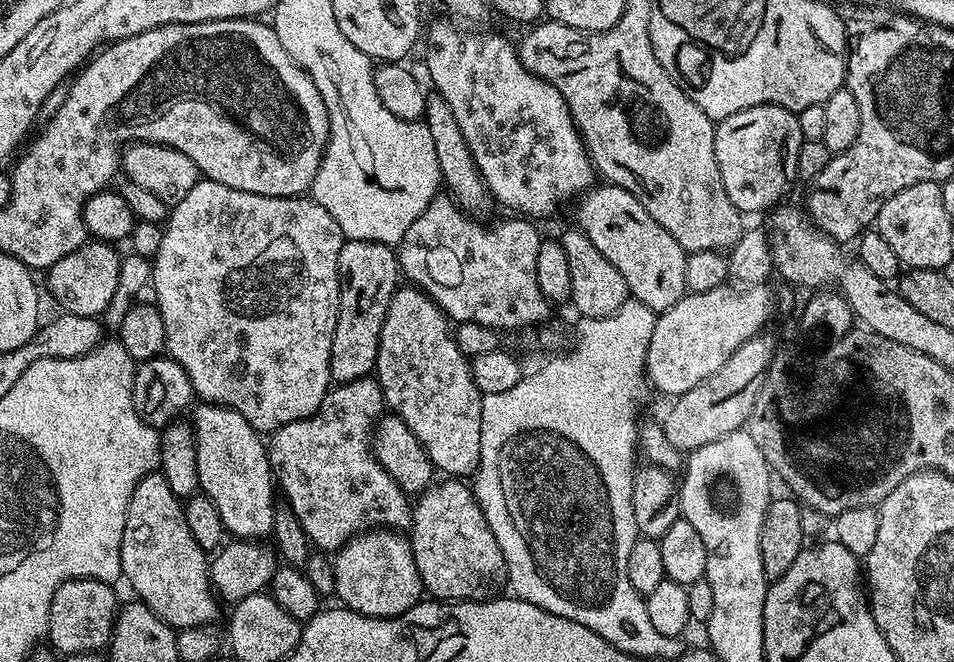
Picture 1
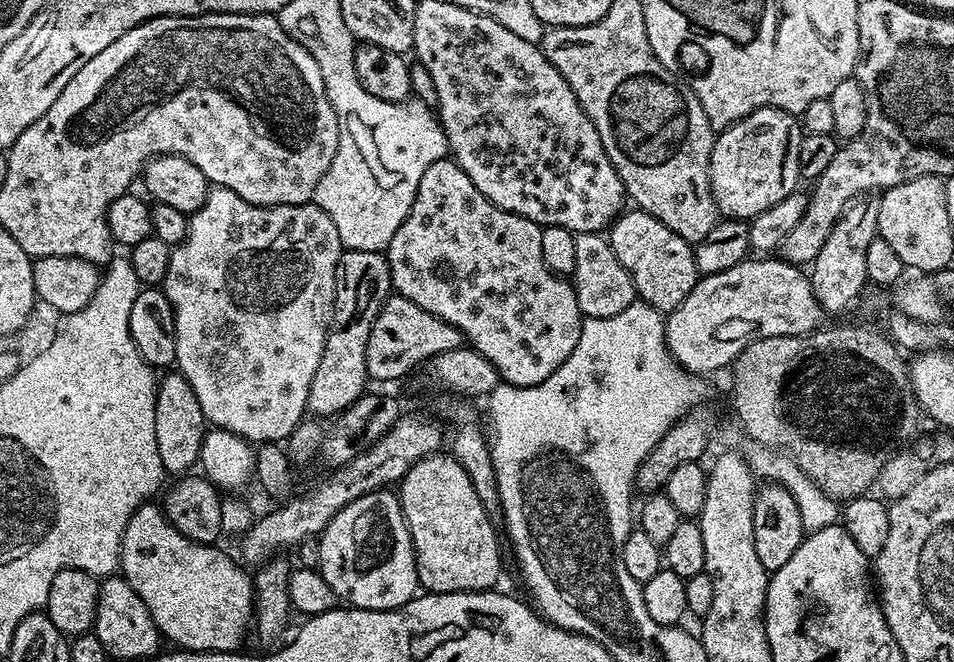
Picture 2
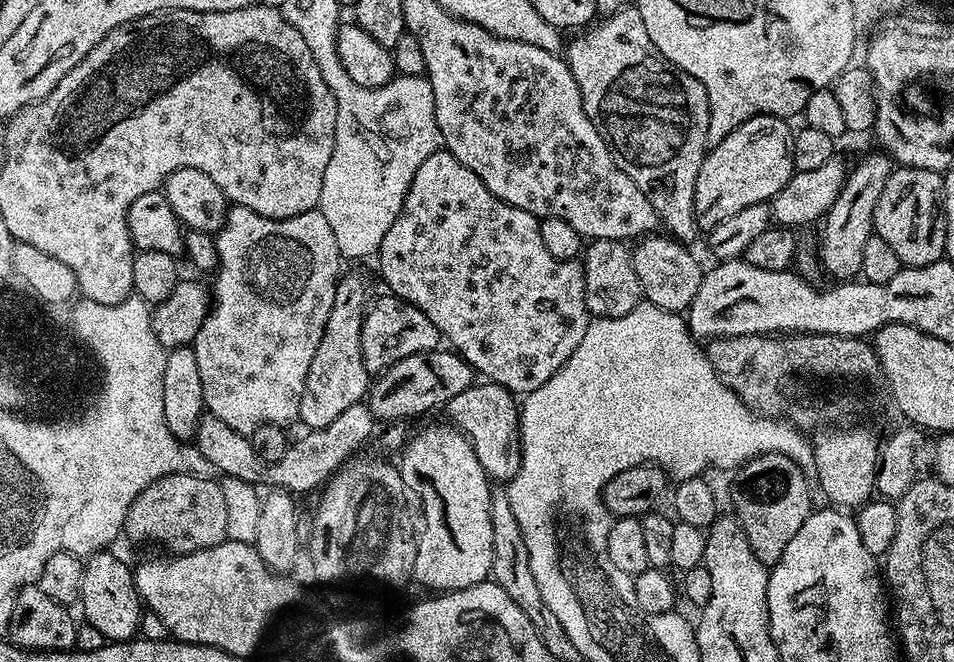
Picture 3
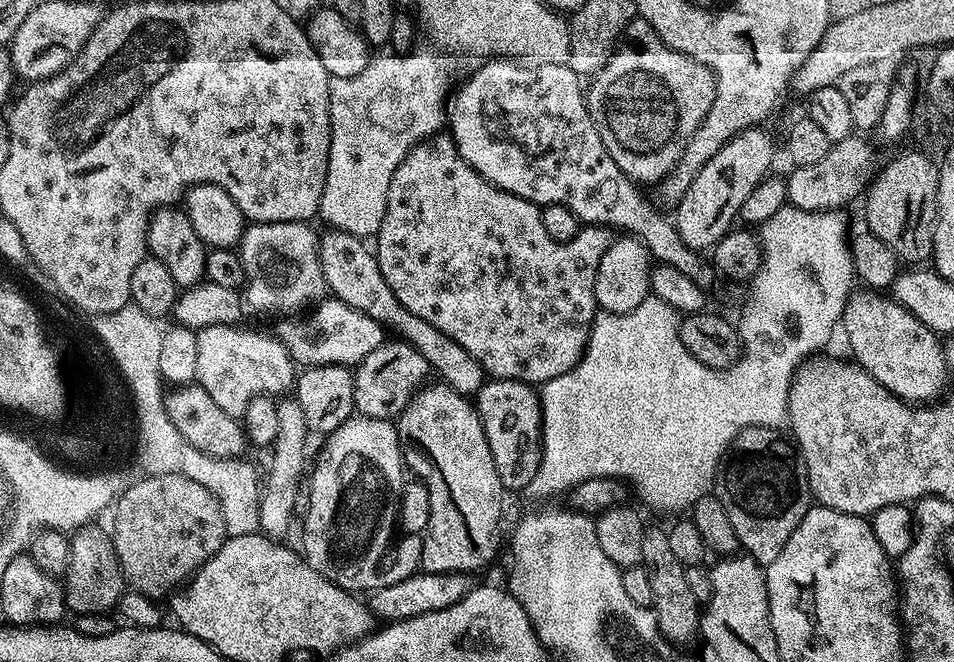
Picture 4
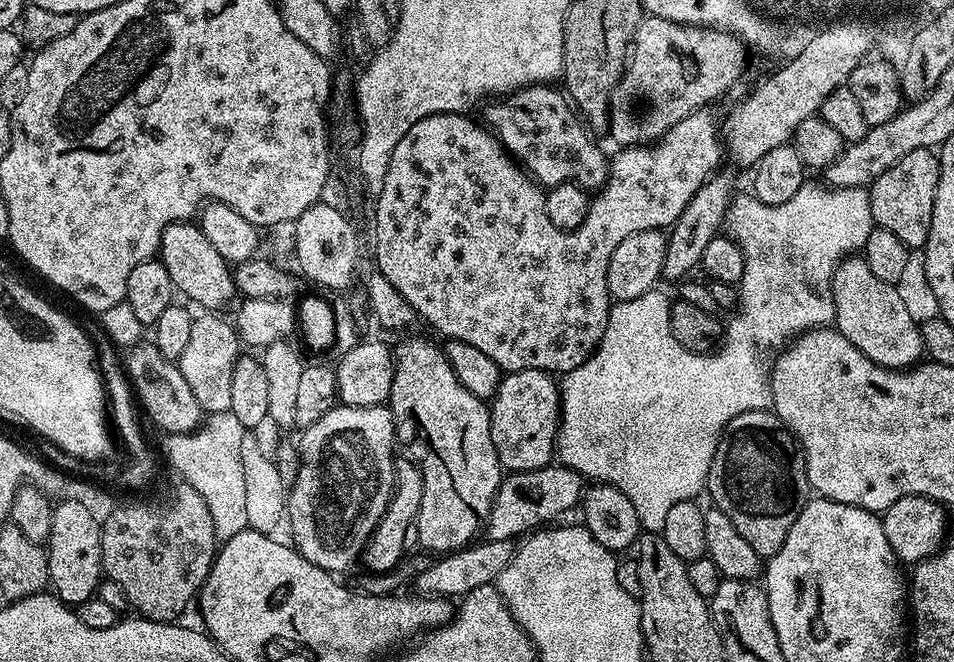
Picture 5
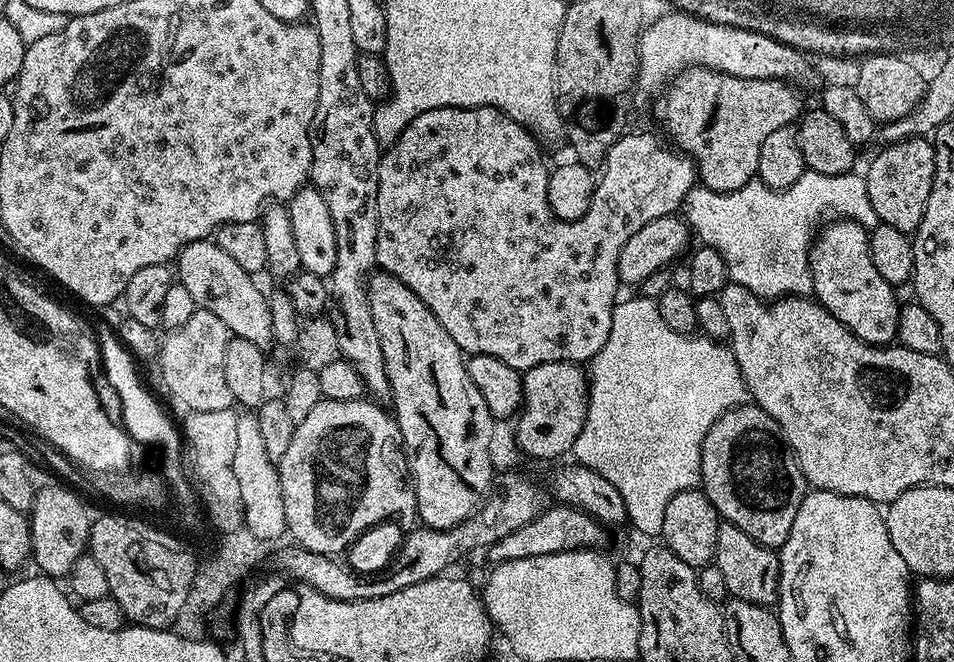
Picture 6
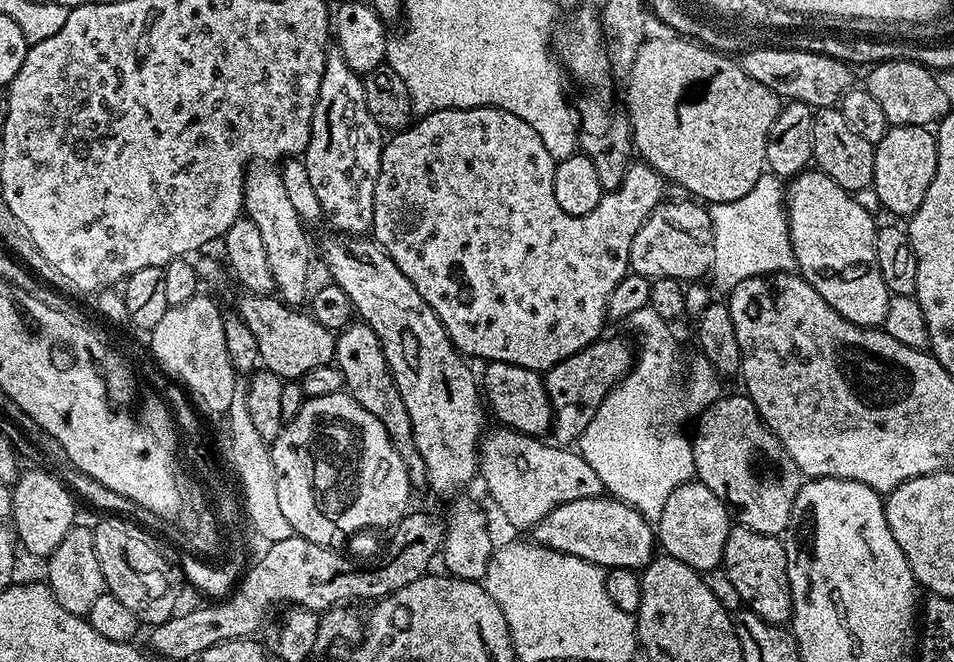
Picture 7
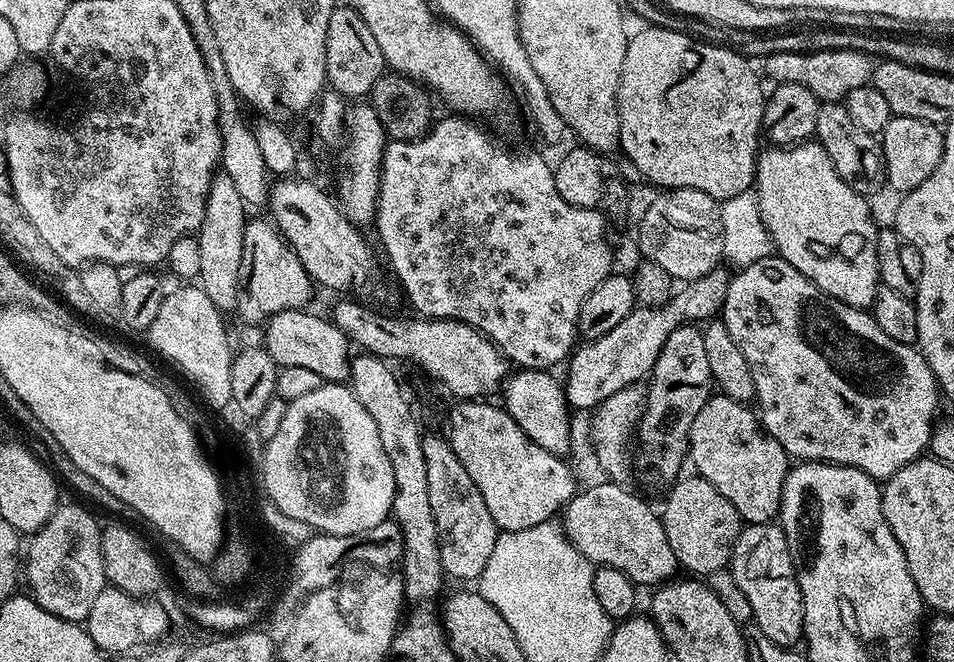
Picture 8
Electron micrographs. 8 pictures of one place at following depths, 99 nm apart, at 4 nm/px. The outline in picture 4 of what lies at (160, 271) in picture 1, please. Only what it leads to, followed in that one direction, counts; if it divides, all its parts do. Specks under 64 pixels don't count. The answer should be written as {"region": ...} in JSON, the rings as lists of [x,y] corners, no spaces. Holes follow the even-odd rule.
{"region":[[[295,220],[277,224],[252,222],[245,227],[244,237],[238,245],[238,253],[244,270],[244,300],[247,307],[249,304],[256,312],[290,316],[299,313],[296,312],[299,308],[307,309],[325,299],[326,285],[320,265],[320,236],[311,228],[312,226],[311,223]],[[215,324],[196,333],[196,380],[226,410],[226,414],[235,418],[243,417],[246,406],[256,396],[276,398],[287,393],[298,376],[297,365],[279,336],[271,331],[251,332],[248,328],[240,327],[236,324]]]}

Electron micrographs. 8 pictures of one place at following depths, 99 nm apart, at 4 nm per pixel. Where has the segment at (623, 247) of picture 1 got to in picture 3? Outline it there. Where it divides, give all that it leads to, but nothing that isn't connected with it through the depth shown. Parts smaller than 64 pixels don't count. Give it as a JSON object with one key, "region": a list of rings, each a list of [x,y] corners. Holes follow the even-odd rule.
{"region":[[[649,234],[635,241],[631,249],[634,274],[638,274],[638,282],[643,299],[647,303],[658,306],[667,312],[687,313],[694,302],[694,294],[698,294],[698,286],[702,286],[705,269],[700,268],[691,247],[671,235]]]}

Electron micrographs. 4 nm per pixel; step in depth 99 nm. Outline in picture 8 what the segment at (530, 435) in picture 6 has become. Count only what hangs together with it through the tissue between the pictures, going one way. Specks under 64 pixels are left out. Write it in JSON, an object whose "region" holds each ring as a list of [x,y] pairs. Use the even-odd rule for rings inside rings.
{"region":[[[718,266],[702,278],[687,281],[681,287],[684,289],[681,292],[680,289],[673,291],[672,297],[662,306],[637,306],[630,314],[626,314],[626,318],[622,318],[622,322],[618,322],[618,326],[614,326],[614,330],[610,330],[610,334],[602,334],[602,338],[581,343],[567,361],[568,381],[565,379],[562,384],[569,405],[576,410],[595,410],[602,402],[606,402],[606,398],[618,394],[623,388],[639,385],[651,376],[654,362],[670,330],[683,324],[708,322],[721,315],[730,279],[727,270],[727,267]]]}

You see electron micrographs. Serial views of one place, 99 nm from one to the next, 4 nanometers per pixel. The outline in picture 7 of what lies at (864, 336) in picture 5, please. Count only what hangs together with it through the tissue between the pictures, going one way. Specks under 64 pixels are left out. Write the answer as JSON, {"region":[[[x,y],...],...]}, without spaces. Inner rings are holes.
{"region":[[[805,170],[794,177],[786,188],[786,211],[790,242],[794,246],[794,258],[799,275],[803,276],[842,318],[854,322],[859,328],[874,328],[883,325],[886,306],[890,295],[886,282],[882,282],[882,270],[876,261],[876,230],[878,227],[873,213],[860,205],[859,199],[851,191],[838,186],[822,171]]]}

